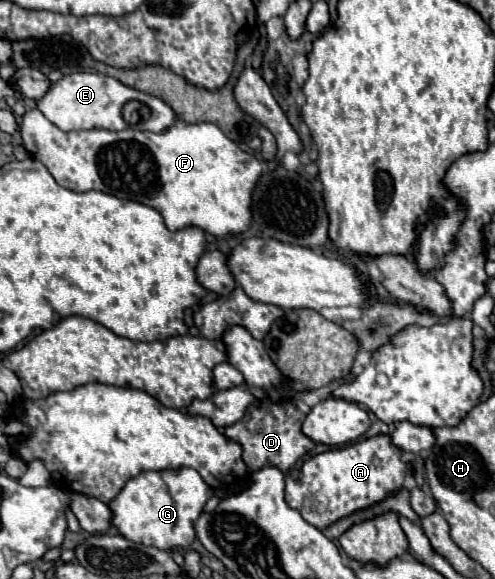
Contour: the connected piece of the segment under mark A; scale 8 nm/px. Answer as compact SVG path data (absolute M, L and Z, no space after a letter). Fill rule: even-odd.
M375 435L353 445L319 453L303 463L297 477L287 477L285 501L317 529L325 529L343 517L381 503L389 493L403 489L405 477L415 475L411 461L401 461L403 451L389 435Z

